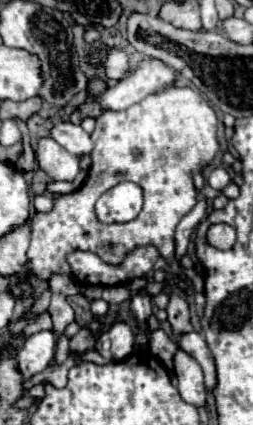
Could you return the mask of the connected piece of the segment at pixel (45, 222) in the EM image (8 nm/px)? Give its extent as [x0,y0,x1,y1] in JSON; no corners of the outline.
[28,87,220,279]

